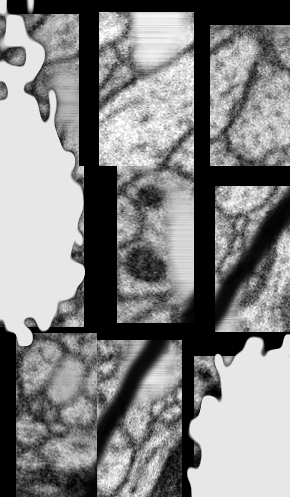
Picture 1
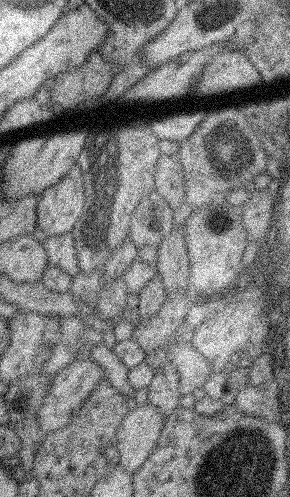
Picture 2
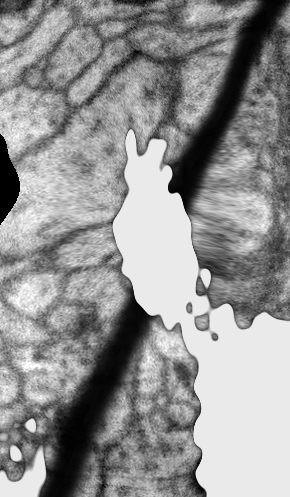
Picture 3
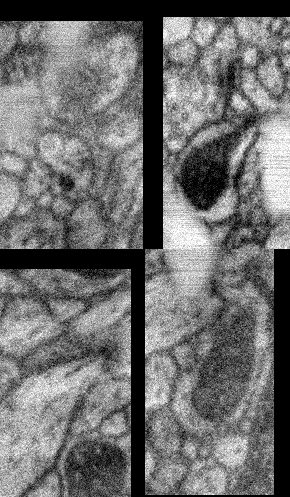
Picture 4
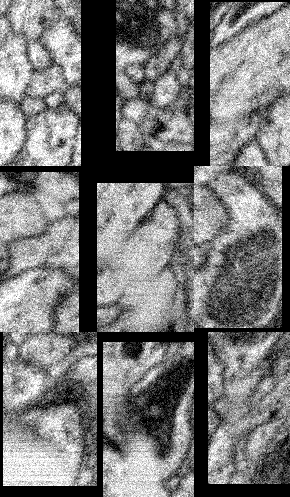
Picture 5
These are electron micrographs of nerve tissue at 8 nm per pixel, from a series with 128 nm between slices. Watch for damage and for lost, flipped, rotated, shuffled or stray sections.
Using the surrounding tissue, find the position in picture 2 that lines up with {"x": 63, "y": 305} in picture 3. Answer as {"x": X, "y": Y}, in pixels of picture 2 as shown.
{"x": 37, "y": 267}

